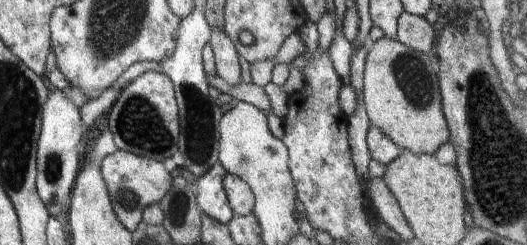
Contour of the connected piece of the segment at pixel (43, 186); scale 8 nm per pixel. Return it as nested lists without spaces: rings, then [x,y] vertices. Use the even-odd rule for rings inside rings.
[[[49,86],[49,96],[42,108],[41,134],[37,143],[36,189],[50,217],[67,212],[70,194],[82,165],[78,144],[85,138],[84,123],[78,108],[62,90]]]

